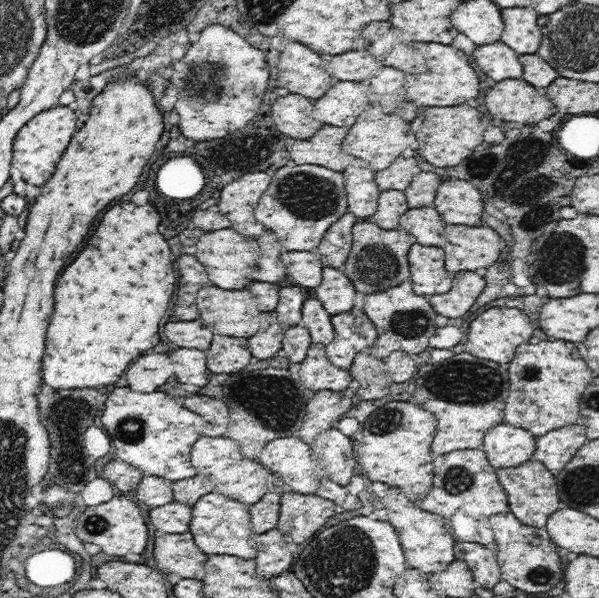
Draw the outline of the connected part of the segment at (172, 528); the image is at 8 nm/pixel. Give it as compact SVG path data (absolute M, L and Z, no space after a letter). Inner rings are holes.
M175 500L159 505L150 511L151 524L166 534L190 532L192 506Z

